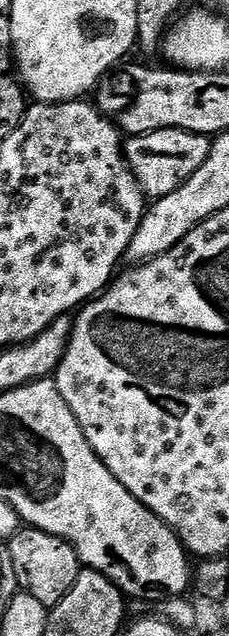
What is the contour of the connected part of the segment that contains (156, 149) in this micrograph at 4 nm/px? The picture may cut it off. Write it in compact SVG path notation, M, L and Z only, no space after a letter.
M170 128L130 137L125 144L125 155L144 197L158 198L173 194L173 190L180 188L189 177L197 174L210 149L211 140L208 137L199 136L196 132Z

